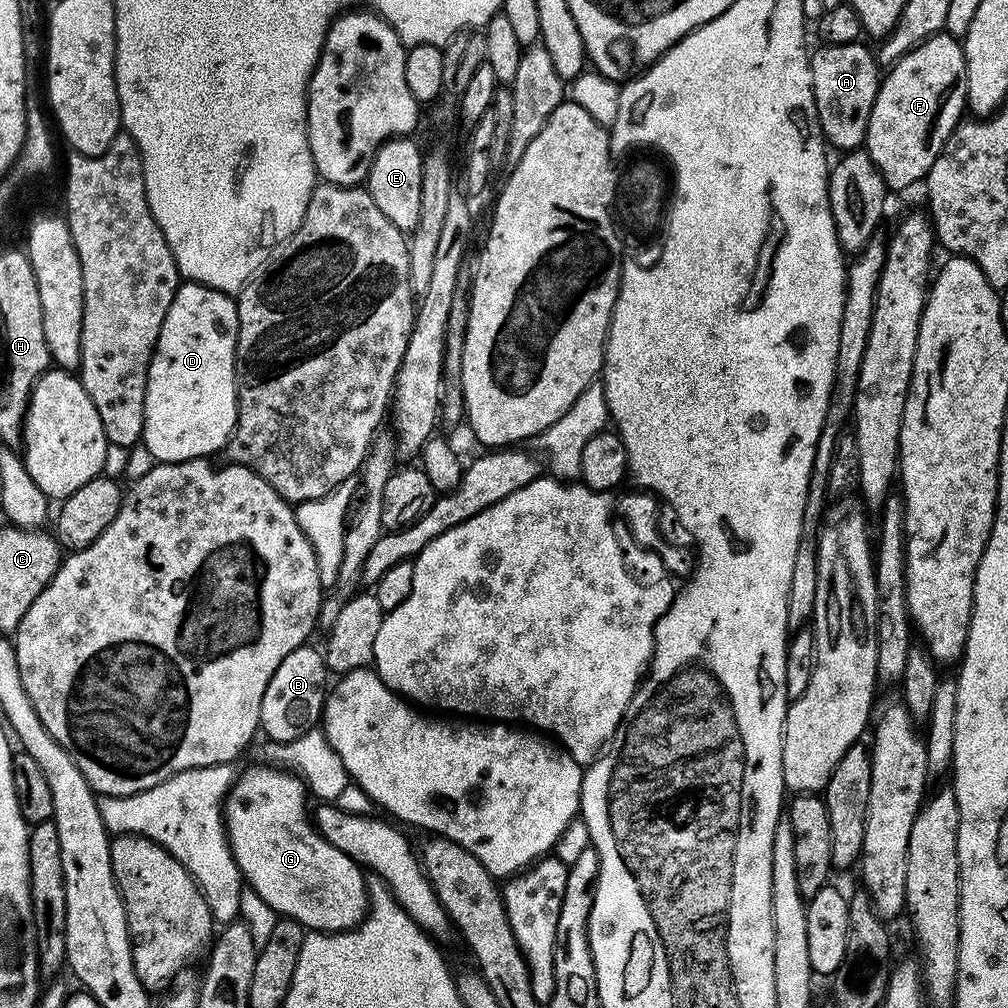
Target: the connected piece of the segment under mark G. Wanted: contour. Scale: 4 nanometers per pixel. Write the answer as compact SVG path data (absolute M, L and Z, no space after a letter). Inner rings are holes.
M279 766L264 767L268 768L248 768L245 772L241 771L236 783L229 788L224 801L224 830L228 834L228 847L232 849L232 857L238 862L240 874L244 877L247 887L256 891L263 902L268 903L281 917L297 920L299 924L304 925L305 929L313 932L346 932L348 929L356 927L368 915L370 907L366 876L362 871L361 865L349 858L342 850L338 850L338 846L330 846L330 842L326 842L324 835L317 829L313 817L310 815L310 808L308 812L310 796L306 791L304 781L291 771Z

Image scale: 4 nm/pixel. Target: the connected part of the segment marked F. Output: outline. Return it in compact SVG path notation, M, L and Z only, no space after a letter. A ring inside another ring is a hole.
M941 30L887 69L870 114L866 150L878 166L885 185L908 188L927 177L930 166L946 146L950 134L961 123L968 102L968 75L964 45Z

